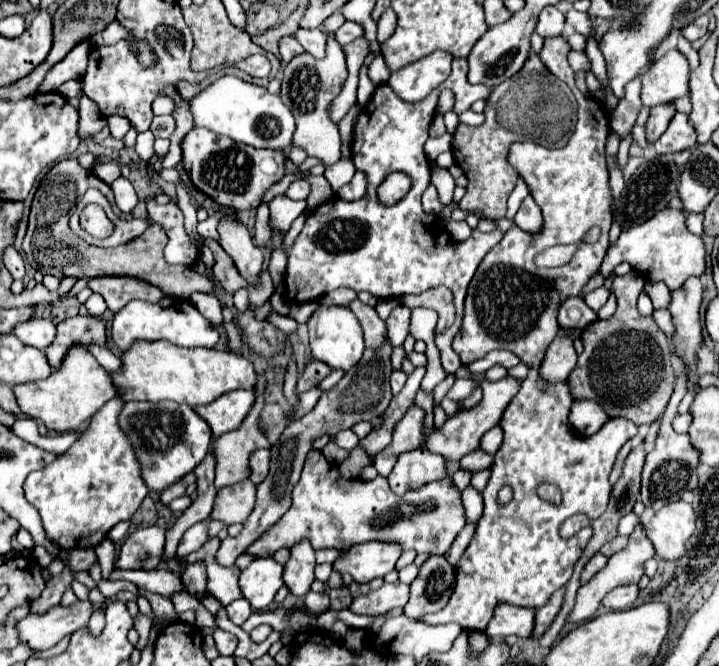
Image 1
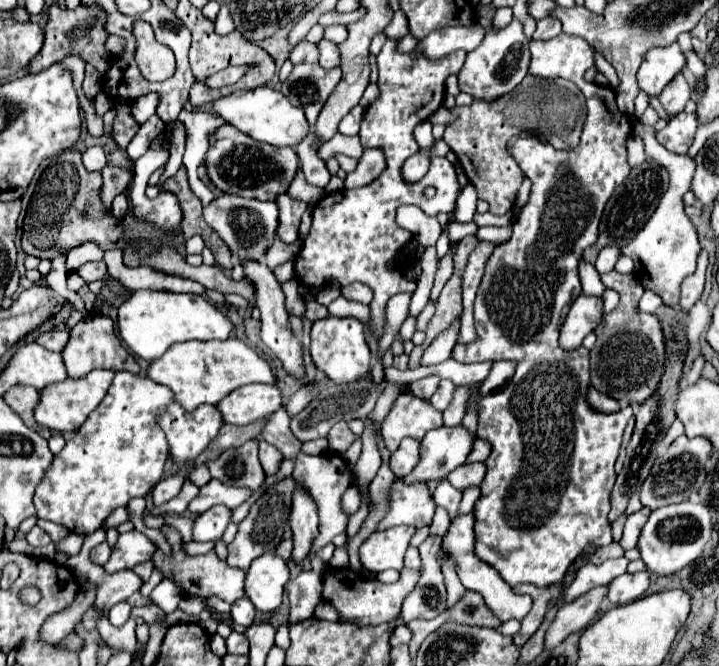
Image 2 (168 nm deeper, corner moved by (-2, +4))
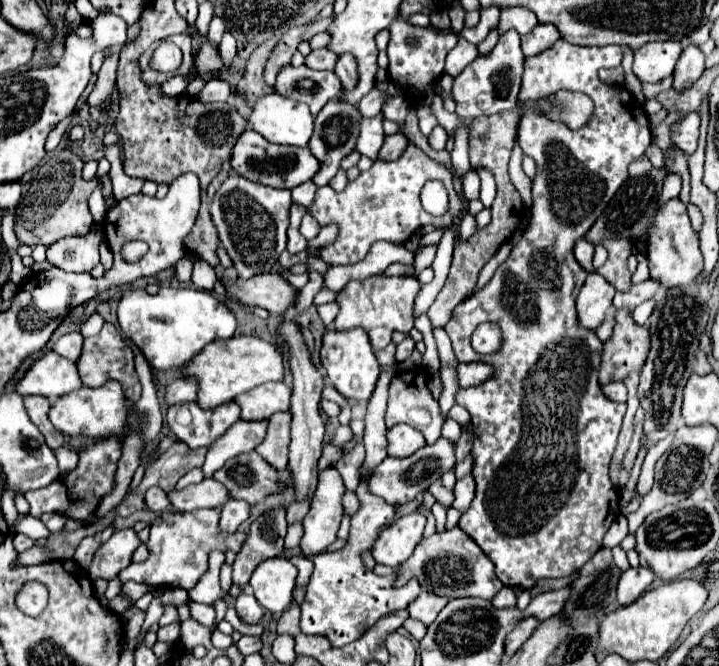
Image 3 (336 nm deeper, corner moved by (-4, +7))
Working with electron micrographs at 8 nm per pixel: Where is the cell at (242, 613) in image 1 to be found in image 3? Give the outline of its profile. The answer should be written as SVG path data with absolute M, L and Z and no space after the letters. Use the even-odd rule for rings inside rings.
M249 590L239 594L239 598L235 600L235 610L237 610L237 616L247 624L257 624L263 616L263 608L259 606L259 602L253 598Z

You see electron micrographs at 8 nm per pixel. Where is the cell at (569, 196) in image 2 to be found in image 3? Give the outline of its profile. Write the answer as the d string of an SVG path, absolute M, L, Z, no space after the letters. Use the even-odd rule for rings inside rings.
M559 38L539 56L525 60L519 92L521 102L549 96L557 90L577 90L595 102L595 112L577 132L537 112L523 116L517 136L519 146L537 164L531 206L533 218L519 242L513 244L509 258L495 270L491 282L479 294L463 300L445 326L459 362L487 362L495 368L495 376L489 382L457 392L457 404L469 410L473 422L475 438L471 454L475 456L473 476L477 482L475 500L461 516L459 526L495 564L499 580L511 588L527 590L539 578L563 578L579 570L601 548L605 532L619 516L619 494L609 480L609 462L625 418L625 404L607 400L599 388L597 370L603 342L597 340L595 332L581 328L577 322L575 300L587 272L577 264L573 248L575 240L581 240L589 232L625 182L629 164L651 144L647 116L637 100L623 86L603 84L597 76L599 68L619 66L621 58L623 50L619 46L575 46ZM481 322L495 322L503 334L501 350L491 356L477 354L471 348L471 334Z

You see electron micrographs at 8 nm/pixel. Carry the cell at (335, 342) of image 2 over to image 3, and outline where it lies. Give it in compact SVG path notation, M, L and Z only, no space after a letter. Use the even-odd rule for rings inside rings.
M351 328L347 332L325 330L321 346L321 366L325 368L327 378L337 388L337 392L341 392L345 398L355 402L371 398L379 376L379 362L373 354L373 348L367 340L367 332L363 332L363 328Z

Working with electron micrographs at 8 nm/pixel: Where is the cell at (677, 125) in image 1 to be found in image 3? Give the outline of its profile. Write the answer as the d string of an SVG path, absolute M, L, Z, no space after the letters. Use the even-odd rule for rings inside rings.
M689 112L685 118L677 120L671 126L671 142L683 150L687 156L691 156L697 148L697 138L699 138L699 114Z

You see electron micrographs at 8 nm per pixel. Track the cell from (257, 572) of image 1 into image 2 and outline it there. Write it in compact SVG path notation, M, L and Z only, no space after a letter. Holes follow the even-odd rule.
M265 553L257 557L247 571L245 595L253 601L259 611L271 613L281 605L287 581L287 563L277 553Z

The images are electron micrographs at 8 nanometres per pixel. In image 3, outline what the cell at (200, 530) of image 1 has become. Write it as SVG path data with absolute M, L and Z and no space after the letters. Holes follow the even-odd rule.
M229 500L221 508L221 518L219 518L219 530L233 534L239 524L243 524L249 518L249 504L243 500Z

